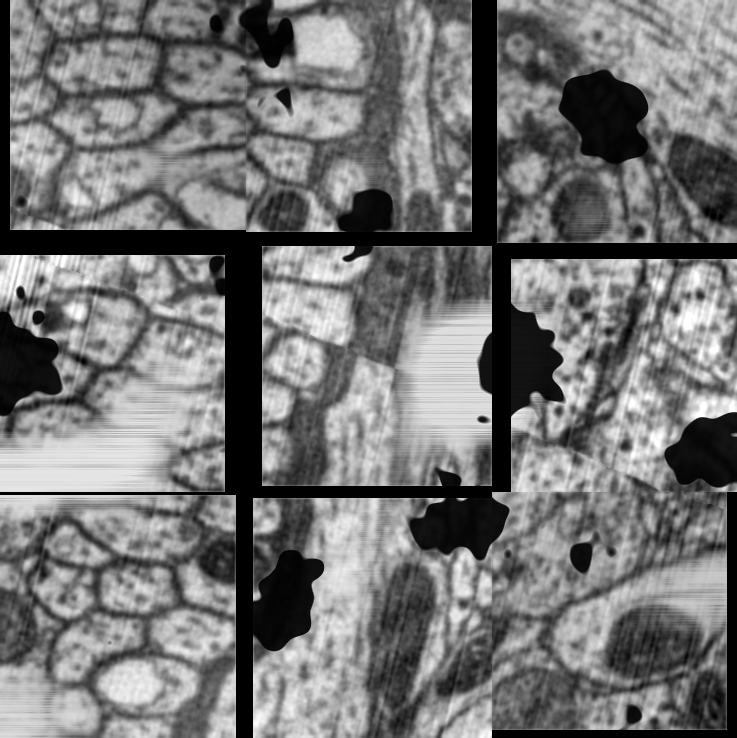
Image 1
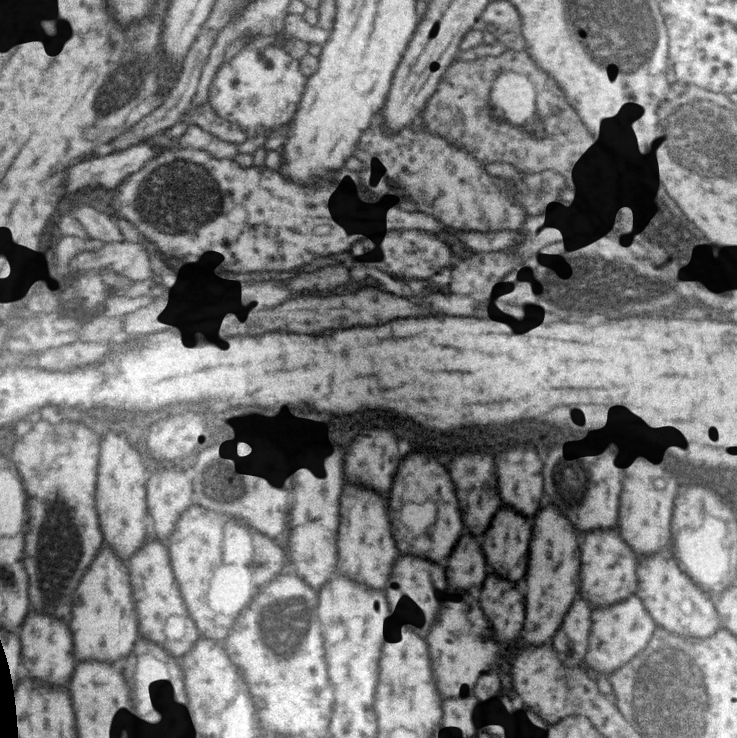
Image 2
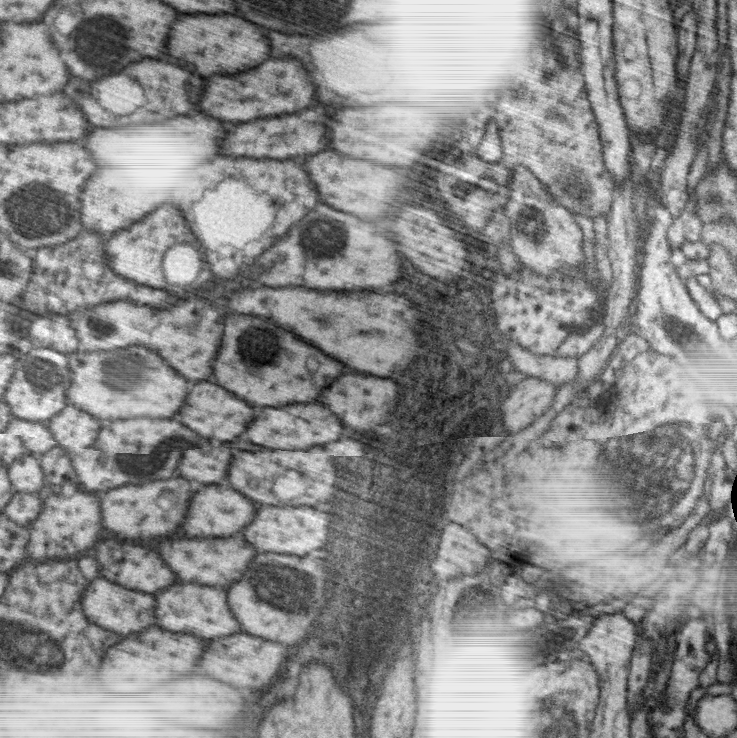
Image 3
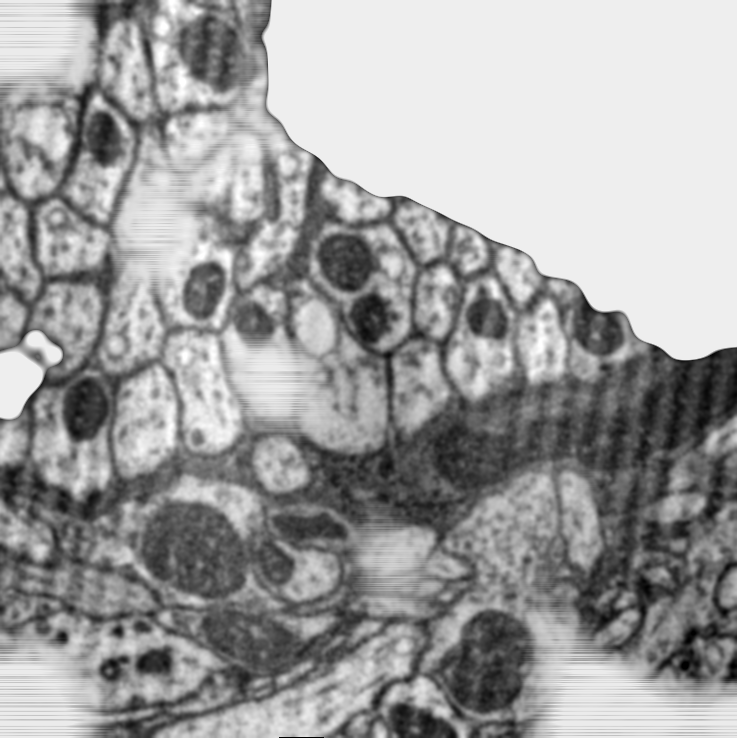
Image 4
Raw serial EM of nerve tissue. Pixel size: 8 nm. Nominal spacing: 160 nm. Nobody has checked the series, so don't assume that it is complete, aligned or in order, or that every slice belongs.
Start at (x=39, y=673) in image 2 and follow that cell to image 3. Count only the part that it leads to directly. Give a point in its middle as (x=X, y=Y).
(x=225, y=45)

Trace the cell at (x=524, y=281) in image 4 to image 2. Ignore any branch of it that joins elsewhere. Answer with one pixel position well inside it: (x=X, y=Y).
(x=507, y=543)

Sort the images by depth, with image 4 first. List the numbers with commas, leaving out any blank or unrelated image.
4, 3, 1, 2

